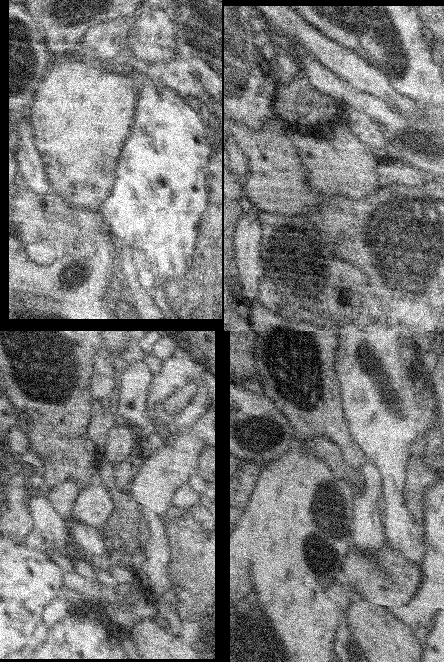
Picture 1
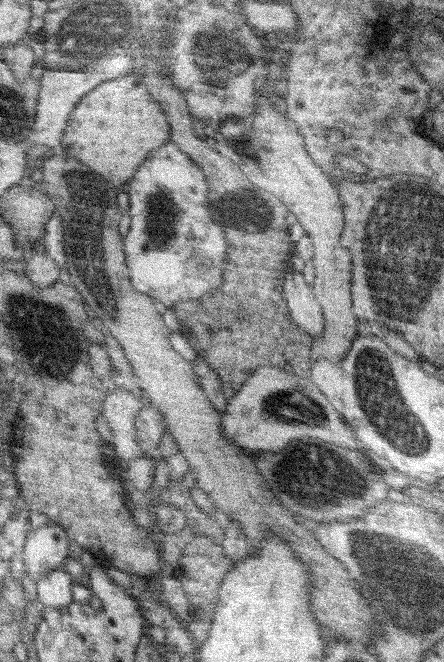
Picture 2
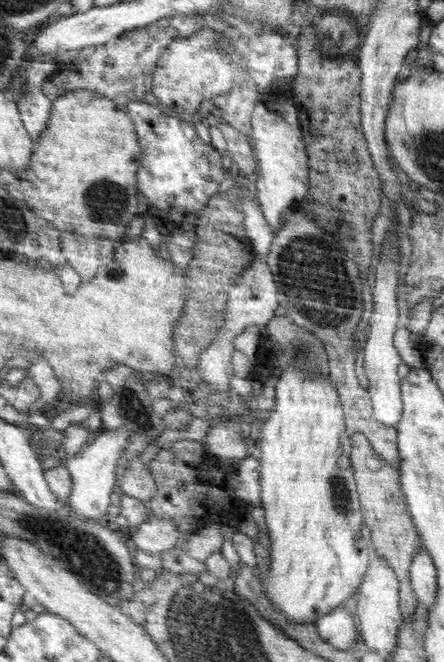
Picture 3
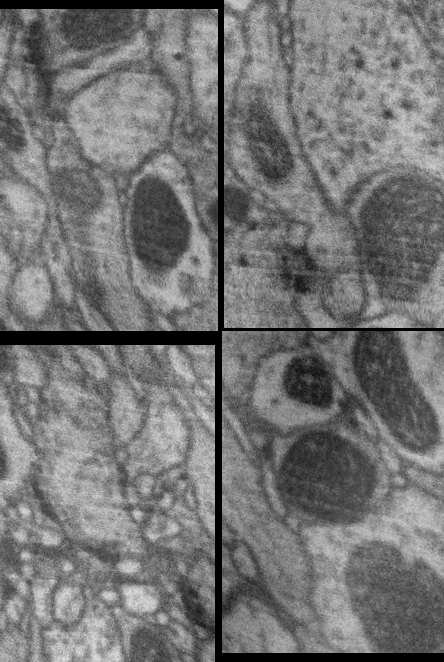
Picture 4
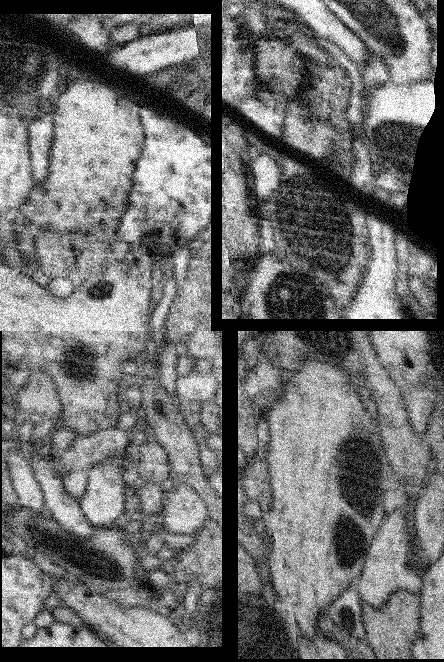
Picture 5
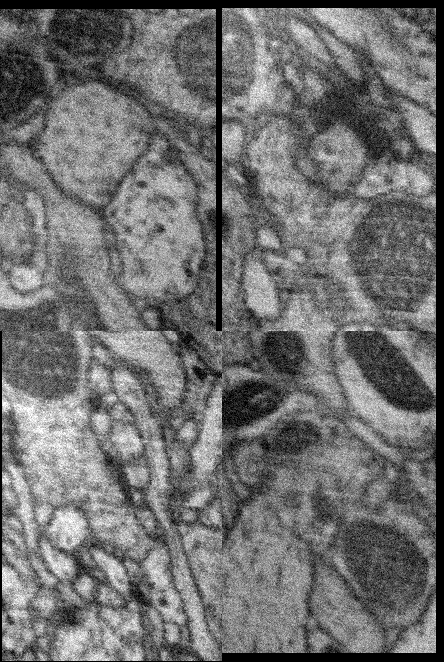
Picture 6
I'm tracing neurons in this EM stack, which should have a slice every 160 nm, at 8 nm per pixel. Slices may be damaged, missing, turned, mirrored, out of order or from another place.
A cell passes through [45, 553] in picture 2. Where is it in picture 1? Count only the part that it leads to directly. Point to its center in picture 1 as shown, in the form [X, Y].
[95, 505]

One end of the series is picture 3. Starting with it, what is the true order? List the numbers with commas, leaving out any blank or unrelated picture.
3, 5, 1, 6, 2, 4

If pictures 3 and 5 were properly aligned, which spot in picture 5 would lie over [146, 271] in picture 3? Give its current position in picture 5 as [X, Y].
[147, 278]

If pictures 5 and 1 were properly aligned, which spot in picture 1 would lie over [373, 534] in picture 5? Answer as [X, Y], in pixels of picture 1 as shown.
[347, 555]

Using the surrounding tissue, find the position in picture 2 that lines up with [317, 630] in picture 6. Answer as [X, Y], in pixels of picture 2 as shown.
[334, 631]

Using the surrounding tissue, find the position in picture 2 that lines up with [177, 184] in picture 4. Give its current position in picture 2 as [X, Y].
[181, 180]

